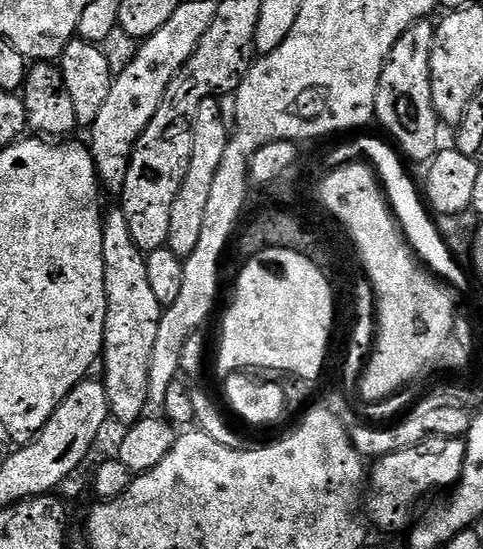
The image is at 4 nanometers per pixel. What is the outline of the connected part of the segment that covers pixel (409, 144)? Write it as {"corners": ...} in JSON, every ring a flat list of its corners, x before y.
{"corners":[[430,20,414,22,406,29,404,36,396,40,392,52,386,58,376,92,374,117,377,125,382,125,390,133,389,141,411,163,429,163,440,149,440,119,432,96,432,46,435,29,435,23,430,23]]}

